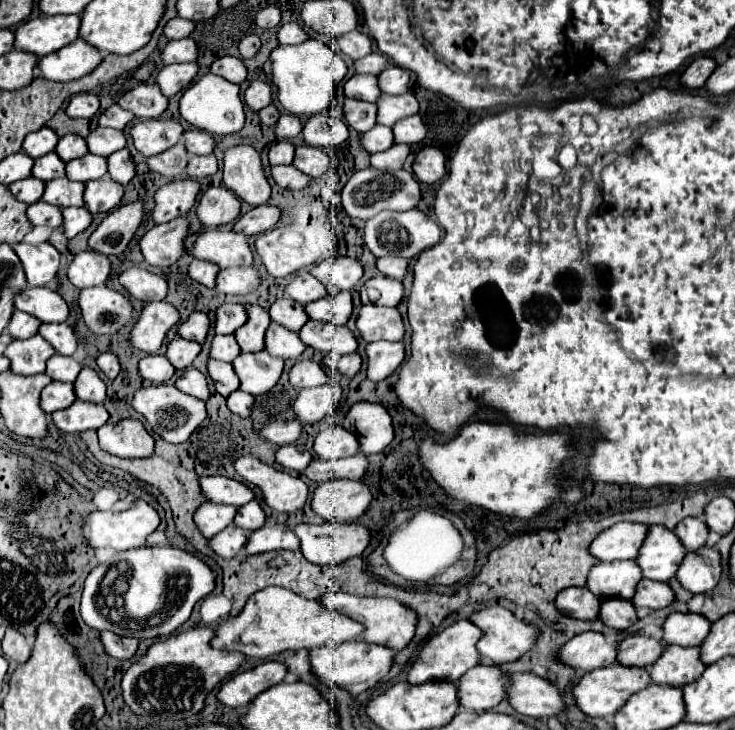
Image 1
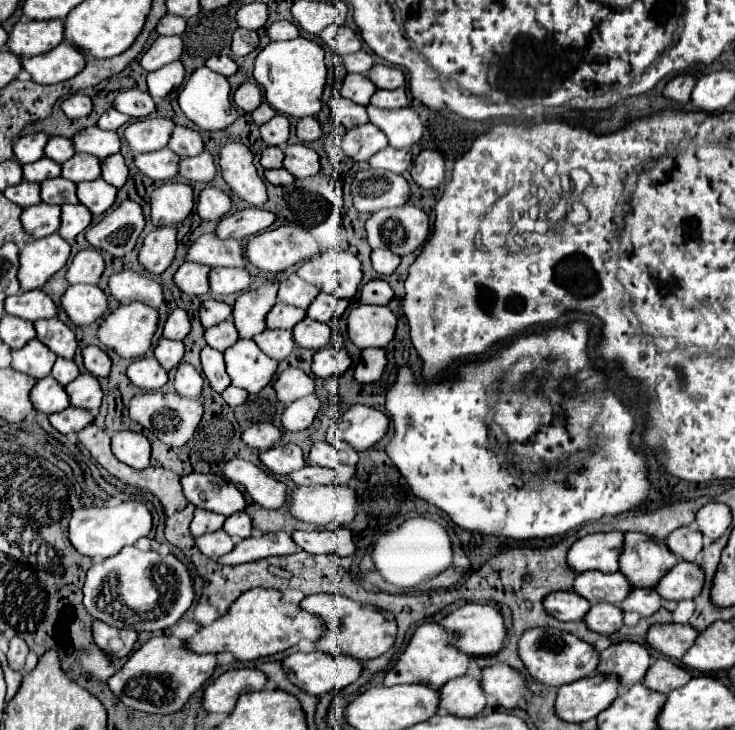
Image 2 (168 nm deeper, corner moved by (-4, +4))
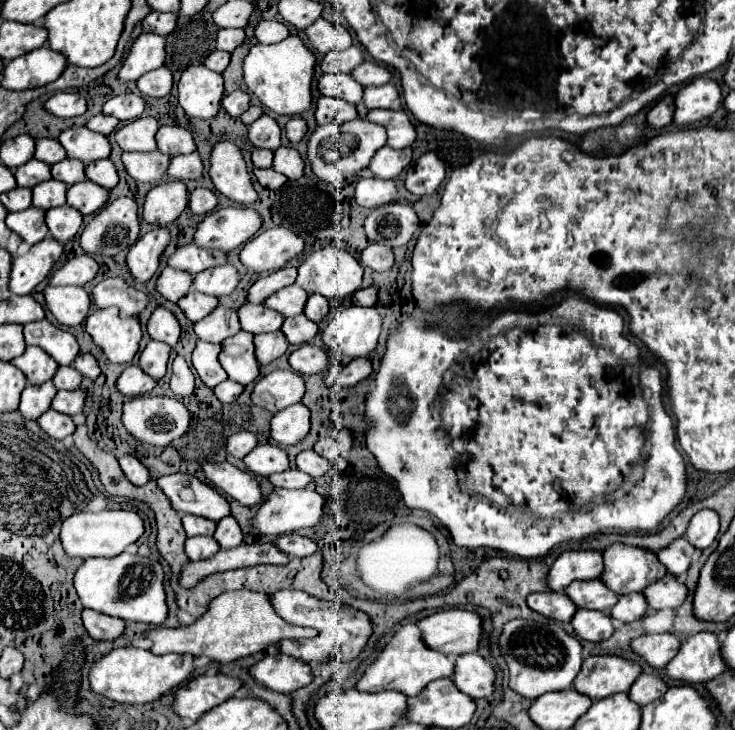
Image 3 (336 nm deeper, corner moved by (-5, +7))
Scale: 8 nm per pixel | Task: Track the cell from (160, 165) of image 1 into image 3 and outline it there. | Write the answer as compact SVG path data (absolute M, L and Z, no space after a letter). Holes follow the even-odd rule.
M160 151L150 153L122 153L122 161L128 169L128 173L136 181L144 183L158 183L166 175L170 167L170 157Z

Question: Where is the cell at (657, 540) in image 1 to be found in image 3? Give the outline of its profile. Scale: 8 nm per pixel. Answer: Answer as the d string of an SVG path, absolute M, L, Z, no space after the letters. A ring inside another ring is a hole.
M612 543L604 549L604 583L618 595L644 591L656 579L666 575L666 567L650 549L626 543Z

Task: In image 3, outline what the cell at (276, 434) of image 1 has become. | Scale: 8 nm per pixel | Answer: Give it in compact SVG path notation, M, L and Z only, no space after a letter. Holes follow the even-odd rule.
M238 431L228 437L228 453L234 457L246 457L258 445L258 437L252 431Z

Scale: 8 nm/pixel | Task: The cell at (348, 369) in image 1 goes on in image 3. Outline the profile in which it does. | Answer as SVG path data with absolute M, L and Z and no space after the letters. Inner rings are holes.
M302 345L290 355L290 365L300 375L324 375L330 369L330 355L316 345Z

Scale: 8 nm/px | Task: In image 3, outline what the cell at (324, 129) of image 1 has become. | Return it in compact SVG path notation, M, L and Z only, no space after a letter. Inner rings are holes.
M292 117L288 123L286 123L286 137L292 141L292 143L298 143L300 139L304 139L308 127L306 127L306 121L302 117Z

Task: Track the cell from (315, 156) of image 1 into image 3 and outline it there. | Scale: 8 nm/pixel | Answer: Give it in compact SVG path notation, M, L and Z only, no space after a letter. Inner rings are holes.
M280 147L274 153L274 169L284 173L288 179L296 181L304 175L304 159L294 147Z

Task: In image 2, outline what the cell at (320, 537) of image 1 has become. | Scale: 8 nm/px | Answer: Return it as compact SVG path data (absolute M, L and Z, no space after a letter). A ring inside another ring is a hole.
M345 528L337 530L319 530L319 532L293 532L293 542L309 552L309 554L337 554L337 556L353 556L355 544L353 536Z

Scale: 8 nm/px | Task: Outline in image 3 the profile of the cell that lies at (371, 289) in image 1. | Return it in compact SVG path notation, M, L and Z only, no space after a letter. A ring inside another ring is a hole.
M374 285L356 291L356 295L352 297L352 303L362 305L362 307L372 307L372 305L376 305L376 301L378 301L378 287L374 287Z

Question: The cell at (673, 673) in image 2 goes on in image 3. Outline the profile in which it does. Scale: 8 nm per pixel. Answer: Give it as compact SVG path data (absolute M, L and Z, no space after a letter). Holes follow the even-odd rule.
M640 675L634 685L628 691L628 697L638 703L638 705L648 705L656 699L660 699L664 693L668 691L668 685L664 679L656 677L656 675Z

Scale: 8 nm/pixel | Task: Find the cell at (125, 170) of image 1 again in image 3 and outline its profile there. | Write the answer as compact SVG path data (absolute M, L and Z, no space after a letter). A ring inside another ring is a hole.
M100 159L100 161L88 163L86 177L106 189L112 189L118 185L118 171L110 159Z

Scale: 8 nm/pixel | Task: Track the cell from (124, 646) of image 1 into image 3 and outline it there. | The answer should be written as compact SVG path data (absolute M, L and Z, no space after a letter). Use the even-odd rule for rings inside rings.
M84 609L82 611L82 621L84 621L86 631L96 641L114 641L126 629L126 623L122 619L116 619L116 617L110 617L110 615L102 615L102 613L96 613L92 609Z

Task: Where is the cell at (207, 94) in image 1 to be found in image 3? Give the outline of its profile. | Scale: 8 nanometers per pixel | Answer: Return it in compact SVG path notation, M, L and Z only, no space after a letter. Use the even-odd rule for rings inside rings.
M190 65L188 69L184 69L184 73L178 81L178 101L188 117L196 117L196 119L216 117L220 111L222 97L224 97L224 85L222 85L220 73L210 71L206 65Z

